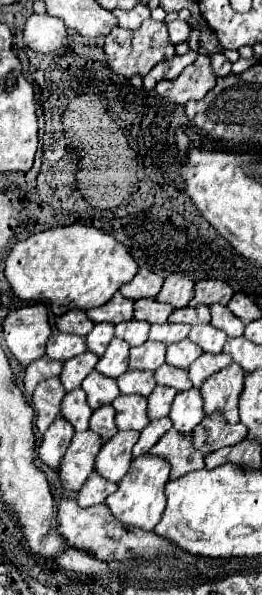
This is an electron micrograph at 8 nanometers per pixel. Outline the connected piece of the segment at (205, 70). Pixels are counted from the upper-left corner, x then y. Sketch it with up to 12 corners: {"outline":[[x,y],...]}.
{"outline":[[207,55],[177,79],[159,81],[155,93],[177,105],[203,99],[215,85]]}

